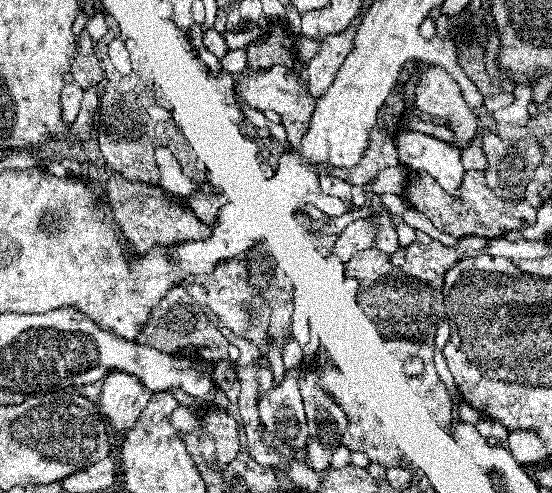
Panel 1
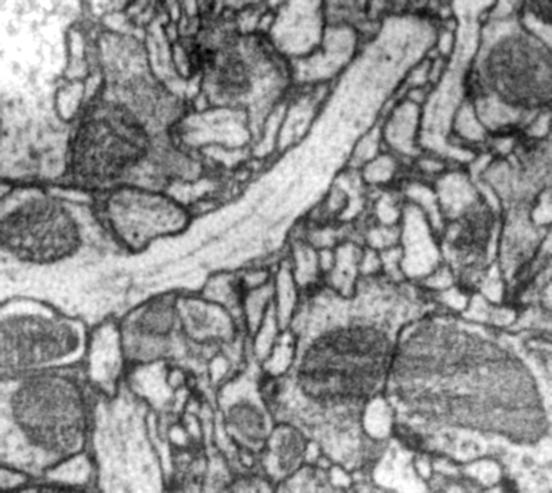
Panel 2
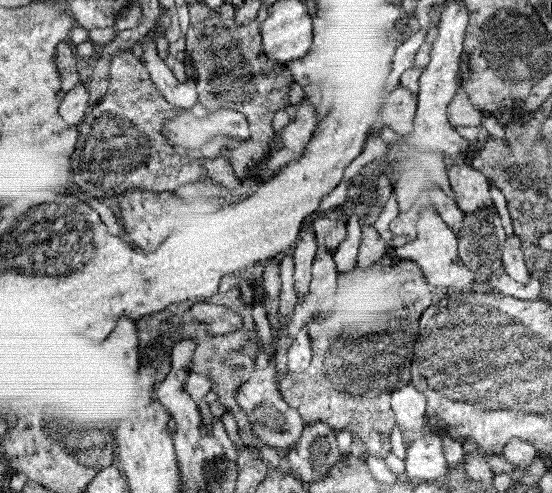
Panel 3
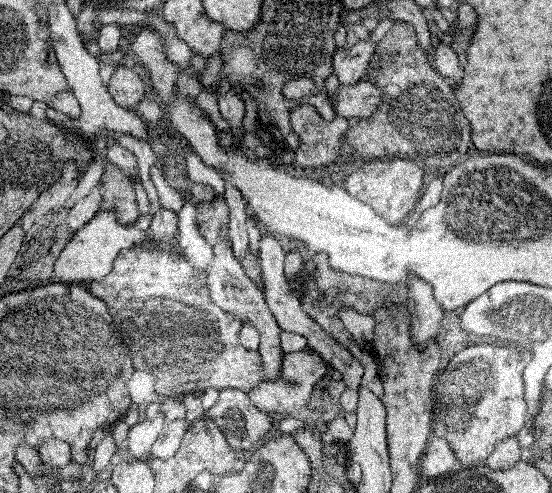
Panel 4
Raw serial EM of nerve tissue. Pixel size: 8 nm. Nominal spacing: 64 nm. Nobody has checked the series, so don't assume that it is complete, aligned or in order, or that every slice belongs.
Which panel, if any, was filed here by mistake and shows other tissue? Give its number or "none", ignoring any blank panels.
none

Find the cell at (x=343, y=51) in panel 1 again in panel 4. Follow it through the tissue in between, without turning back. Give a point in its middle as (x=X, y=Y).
(x=232, y=108)

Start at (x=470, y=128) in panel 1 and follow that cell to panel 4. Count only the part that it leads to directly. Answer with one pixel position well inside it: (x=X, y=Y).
(x=128, y=90)

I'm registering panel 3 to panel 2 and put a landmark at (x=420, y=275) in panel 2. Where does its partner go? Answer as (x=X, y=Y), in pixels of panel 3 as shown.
(x=436, y=256)

